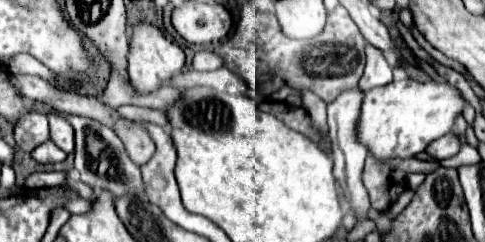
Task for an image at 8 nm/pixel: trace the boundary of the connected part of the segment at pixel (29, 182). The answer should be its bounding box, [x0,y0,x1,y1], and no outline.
[24,172,66,190]

